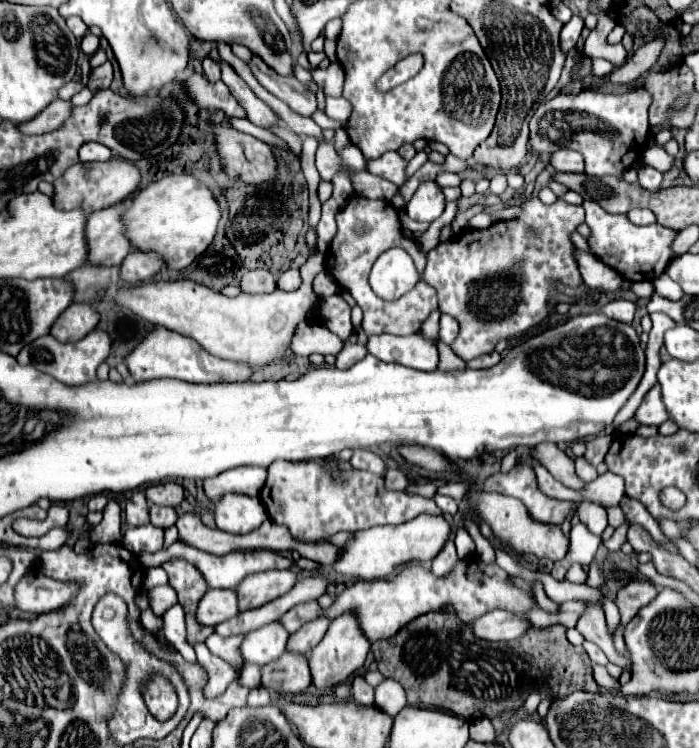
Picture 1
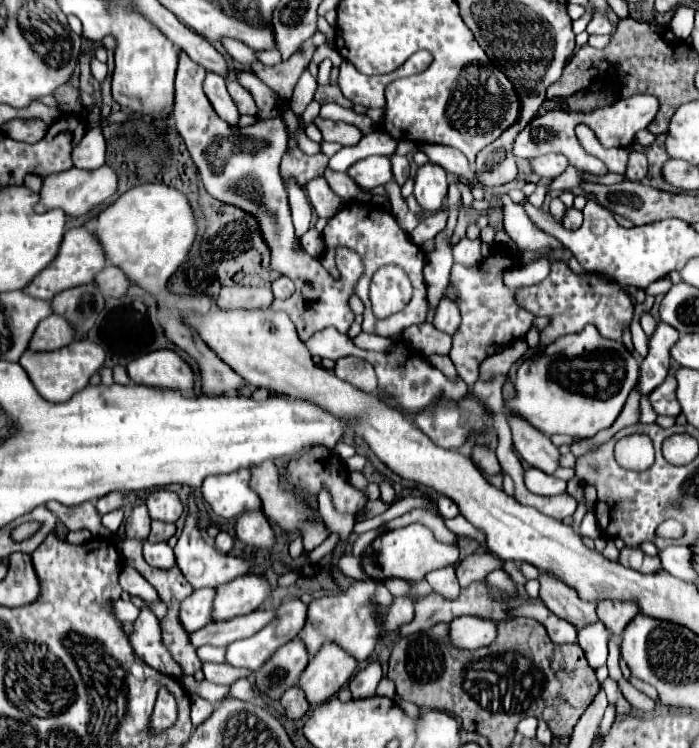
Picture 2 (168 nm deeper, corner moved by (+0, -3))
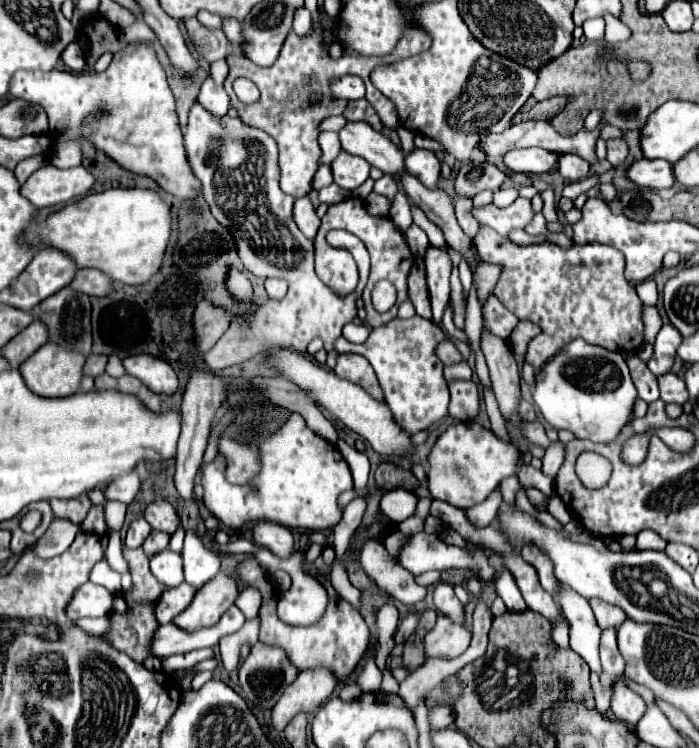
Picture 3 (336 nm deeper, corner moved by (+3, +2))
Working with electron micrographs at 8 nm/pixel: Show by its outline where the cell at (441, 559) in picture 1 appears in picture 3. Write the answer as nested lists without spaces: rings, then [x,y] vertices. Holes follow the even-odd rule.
[[[438,582],[434,588],[434,604],[440,612],[444,612],[448,618],[454,618],[456,622],[464,620],[464,608],[460,600],[454,596],[454,590],[446,582]]]

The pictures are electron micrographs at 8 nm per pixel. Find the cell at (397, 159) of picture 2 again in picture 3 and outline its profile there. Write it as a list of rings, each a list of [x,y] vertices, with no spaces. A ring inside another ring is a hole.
[[[384,174],[380,180],[376,180],[374,192],[376,192],[376,194],[384,194],[386,198],[392,200],[394,194],[398,192],[398,182],[396,182],[396,178],[394,178],[392,174]]]

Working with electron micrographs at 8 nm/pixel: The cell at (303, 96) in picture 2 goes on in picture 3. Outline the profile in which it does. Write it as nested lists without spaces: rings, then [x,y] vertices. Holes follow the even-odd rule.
[[[302,8],[298,12],[298,16],[294,18],[294,32],[298,36],[308,36],[308,32],[312,30],[312,20],[310,20],[310,12],[306,8]]]

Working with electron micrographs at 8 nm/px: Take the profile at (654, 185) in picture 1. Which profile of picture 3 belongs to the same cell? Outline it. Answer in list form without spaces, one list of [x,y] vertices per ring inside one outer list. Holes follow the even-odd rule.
[[[614,138],[608,140],[608,162],[616,168],[628,158],[628,144],[624,138]]]

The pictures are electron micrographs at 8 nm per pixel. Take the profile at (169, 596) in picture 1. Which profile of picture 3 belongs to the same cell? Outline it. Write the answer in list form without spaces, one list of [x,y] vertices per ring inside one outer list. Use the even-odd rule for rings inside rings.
[[[108,532],[108,548],[106,548],[106,562],[110,564],[112,570],[116,570],[118,574],[130,572],[124,556],[122,556],[122,542],[120,542],[120,534],[118,532]]]

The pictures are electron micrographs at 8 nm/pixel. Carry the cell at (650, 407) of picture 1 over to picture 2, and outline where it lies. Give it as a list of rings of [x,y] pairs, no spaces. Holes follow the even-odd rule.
[[[667,375],[667,379],[657,389],[651,391],[649,399],[651,399],[653,409],[659,415],[673,415],[673,417],[677,417],[681,413],[681,405],[677,403],[675,391],[677,391],[677,379],[673,375]]]

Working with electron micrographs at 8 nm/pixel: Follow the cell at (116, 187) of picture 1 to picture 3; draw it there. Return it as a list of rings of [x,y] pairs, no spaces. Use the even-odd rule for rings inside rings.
[[[46,164],[22,184],[22,196],[34,206],[46,208],[88,194],[94,188],[94,182],[94,174],[90,174],[84,166],[60,170]]]

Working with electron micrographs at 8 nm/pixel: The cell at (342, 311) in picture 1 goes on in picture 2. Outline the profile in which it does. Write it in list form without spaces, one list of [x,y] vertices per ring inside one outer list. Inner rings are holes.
[[[179,51],[179,67],[177,67],[177,75],[175,75],[175,107],[173,107],[173,121],[175,121],[175,129],[177,133],[183,137],[187,151],[191,153],[193,163],[199,169],[201,181],[207,189],[207,193],[227,205],[235,205],[241,207],[241,211],[247,211],[249,215],[253,215],[257,219],[257,223],[261,225],[261,233],[265,235],[265,243],[269,243],[269,251],[271,251],[271,267],[273,271],[277,271],[279,275],[287,275],[289,279],[293,279],[295,283],[295,293],[285,299],[285,301],[273,301],[269,305],[269,309],[273,311],[285,311],[299,333],[299,339],[305,341],[309,339],[309,335],[325,329],[325,327],[335,327],[341,333],[347,333],[347,329],[351,327],[355,315],[349,309],[349,297],[355,293],[355,285],[357,279],[363,275],[363,263],[361,257],[355,251],[347,249],[347,267],[345,267],[345,275],[341,275],[339,281],[335,281],[319,263],[319,259],[311,257],[307,251],[297,249],[297,237],[293,231],[293,223],[291,223],[291,211],[289,211],[289,203],[287,203],[287,191],[283,187],[281,175],[279,175],[279,161],[283,157],[283,153],[287,151],[287,143],[289,143],[289,135],[285,129],[285,123],[281,117],[273,117],[273,119],[257,119],[257,123],[247,125],[247,127],[229,127],[223,119],[217,117],[217,113],[213,111],[209,99],[203,93],[203,79],[205,79],[205,69],[197,63],[193,63],[183,51]]]

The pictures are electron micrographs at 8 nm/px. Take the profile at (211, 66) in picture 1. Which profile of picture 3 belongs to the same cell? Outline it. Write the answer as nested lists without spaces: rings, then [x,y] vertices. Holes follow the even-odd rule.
[[[210,76],[202,82],[198,102],[202,102],[202,106],[206,110],[210,110],[214,116],[226,116],[226,112],[230,108],[230,98],[228,98],[224,86],[216,84]]]

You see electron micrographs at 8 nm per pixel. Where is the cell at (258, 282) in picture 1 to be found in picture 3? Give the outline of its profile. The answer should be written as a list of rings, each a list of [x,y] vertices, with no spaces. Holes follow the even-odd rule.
[[[208,298],[196,304],[194,312],[194,332],[198,340],[198,350],[208,352],[218,338],[228,330],[234,314],[228,308],[212,304]]]

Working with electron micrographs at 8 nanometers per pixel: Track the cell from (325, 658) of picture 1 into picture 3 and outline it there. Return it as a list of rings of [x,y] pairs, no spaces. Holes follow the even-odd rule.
[[[326,666],[302,670],[298,678],[284,690],[278,704],[272,708],[272,724],[276,730],[284,730],[286,722],[298,712],[314,712],[322,702],[330,698],[336,688],[336,676]]]

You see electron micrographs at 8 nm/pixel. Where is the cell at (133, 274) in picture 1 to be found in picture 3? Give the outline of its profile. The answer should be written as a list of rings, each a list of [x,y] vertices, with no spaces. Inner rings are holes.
[[[80,268],[74,278],[74,290],[82,290],[88,296],[108,296],[114,290],[114,282],[96,268]]]

